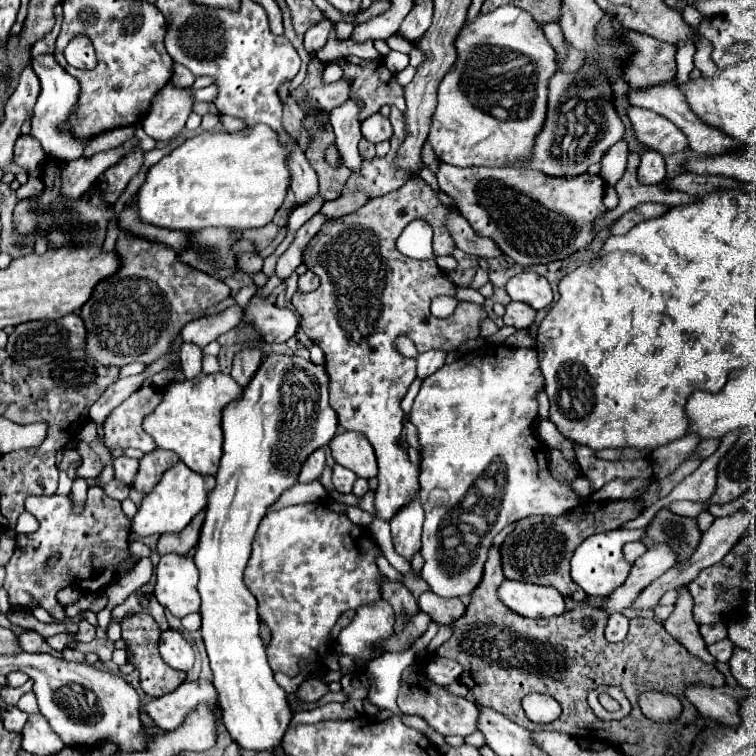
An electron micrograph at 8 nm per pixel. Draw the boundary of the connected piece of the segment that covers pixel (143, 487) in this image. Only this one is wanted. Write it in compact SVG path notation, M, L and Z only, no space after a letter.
M156 449L156 451L144 455L140 459L140 469L138 469L138 475L134 479L134 489L142 491L142 493L152 491L158 485L158 481L162 479L164 471L168 471L176 463L178 463L178 457L172 451Z

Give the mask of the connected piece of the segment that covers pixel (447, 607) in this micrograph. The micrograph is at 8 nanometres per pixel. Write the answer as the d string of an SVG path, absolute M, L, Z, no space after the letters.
M432 591L422 593L418 599L418 605L438 625L452 625L456 619L460 619L466 613L466 605L460 599L442 599L442 597L436 597L436 593Z

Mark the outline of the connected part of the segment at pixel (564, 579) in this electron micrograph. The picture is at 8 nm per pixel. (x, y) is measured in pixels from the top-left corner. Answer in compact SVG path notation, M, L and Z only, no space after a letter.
M696 457L690 461L684 461L668 479L660 481L658 485L652 485L642 495L642 503L634 503L630 499L628 501L624 501L624 499L604 501L604 505L588 501L560 517L528 517L528 519L518 521L516 529L506 537L506 541L502 545L504 577L526 581L526 583L536 583L536 585L550 585L550 587L556 587L564 597L572 597L574 601L584 601L586 593L570 577L570 557L576 551L576 547L580 545L580 541L584 541L590 535L600 533L600 531L620 529L626 521L636 519L648 505L666 497L670 493L670 489L674 489L700 463L702 463L702 459L696 459Z

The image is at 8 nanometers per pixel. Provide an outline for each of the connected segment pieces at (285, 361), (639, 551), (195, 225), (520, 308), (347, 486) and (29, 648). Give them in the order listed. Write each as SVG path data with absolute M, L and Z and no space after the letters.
M268 355L260 369L256 371L254 379L250 381L250 385L244 389L242 393L242 399L240 401L234 401L232 405L228 405L224 409L224 415L222 415L222 429L224 429L224 455L222 455L222 461L220 461L220 467L218 467L218 473L216 473L216 487L214 491L208 495L208 507L206 507L206 521L202 525L202 533L200 533L200 541L198 541L198 549L194 553L194 561L198 565L198 571L200 571L200 581L198 581L198 591L200 591L200 597L202 597L202 609L200 609L200 615L202 615L202 637L204 637L204 645L206 645L206 651L208 651L208 657L210 657L210 667L212 667L212 673L214 673L214 687L218 691L218 699L220 699L220 705L222 705L222 721L226 725L226 731L230 733L232 741L238 743L242 749L248 749L248 751L270 751L272 755L276 755L276 749L280 747L282 743L282 737L290 725L290 719L292 719L292 709L290 709L290 703L286 699L286 691L274 681L274 673L266 661L266 651L264 651L264 645L262 645L262 639L258 635L258 629L260 629L260 619L258 619L258 613L256 613L256 599L254 595L246 589L244 585L244 579L242 579L242 573L244 573L244 567L246 567L246 561L250 557L250 543L254 539L254 533L258 529L258 523L260 519L266 515L268 507L286 491L294 485L298 473L300 473L300 465L304 463L304 459L308 457L308 453L312 453L314 449L320 449L324 445L328 445L332 441L332 437L338 433L338 415L336 411L328 405L328 375L324 371L324 367L320 365L314 365L312 361L306 361L302 357L288 357L288 355Z
M628 543L624 545L624 557L628 563L634 563L640 555L644 555L646 551L646 545L644 543Z
M254 125L236 133L202 131L150 167L146 181L138 191L138 213L146 223L180 231L196 231L204 227L264 227L274 219L290 189L290 171L286 165L290 151L292 149L284 145L278 133L268 125Z
M508 303L506 305L506 315L504 315L504 325L512 325L516 329L528 329L534 323L536 311L528 307L526 303Z
M342 465L332 467L332 483L338 493L350 493L354 481L356 481L356 475L350 469L346 469Z
M25 630L18 636L18 639L23 651L29 653L48 653L54 657L63 658L62 652L52 649L36 631Z

